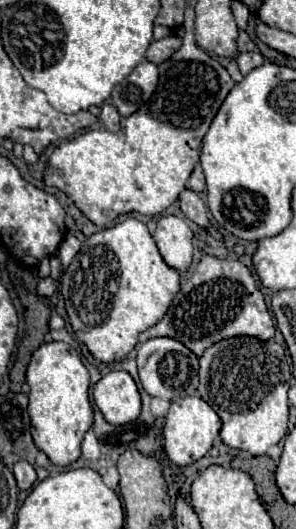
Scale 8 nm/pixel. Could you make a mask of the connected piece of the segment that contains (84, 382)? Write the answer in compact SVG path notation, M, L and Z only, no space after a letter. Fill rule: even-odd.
M66 342L42 344L28 364L26 382L30 386L28 414L32 420L34 444L56 466L70 466L80 458L80 442L94 422L88 386L90 374L78 352Z

